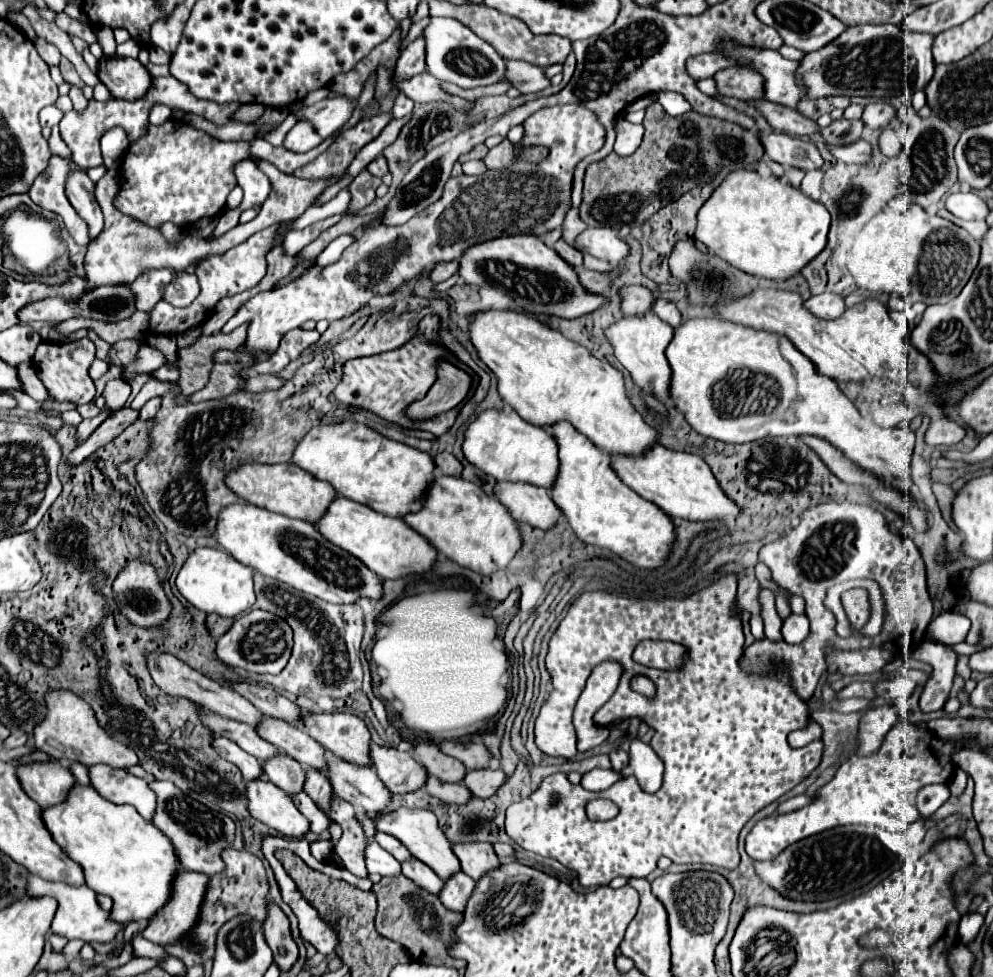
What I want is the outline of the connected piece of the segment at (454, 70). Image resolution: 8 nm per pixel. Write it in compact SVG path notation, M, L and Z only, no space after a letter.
M431 18L431 24L425 28L427 42L427 70L445 82L453 82L461 88L477 88L497 84L505 76L505 58L501 58L491 44L469 32L463 24L451 18Z

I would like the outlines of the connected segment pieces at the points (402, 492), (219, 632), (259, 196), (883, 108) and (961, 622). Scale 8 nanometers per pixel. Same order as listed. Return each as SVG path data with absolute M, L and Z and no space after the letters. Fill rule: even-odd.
M351 420L311 428L293 450L291 462L317 480L329 482L339 496L397 518L421 508L423 490L433 482L435 468L427 452L385 438L373 428Z
M209 614L209 616L207 616L207 628L209 628L209 632L211 632L213 638L223 636L223 634L231 628L231 624L233 624L231 618L223 618L223 616L219 618L219 616L215 616L215 614Z
M251 160L239 162L237 168L235 168L235 176L237 176L239 186L245 192L245 198L243 198L243 208L245 210L241 212L241 222L249 222L257 216L253 208L269 198L271 182L265 174L259 172L259 168ZM247 208L251 208L251 210L247 210Z
M867 104L863 110L863 122L869 128L885 128L895 118L895 108L891 104Z
M949 610L949 612L941 612L937 618L933 618L929 632L941 644L957 644L957 642L965 640L969 628L971 628L969 618Z

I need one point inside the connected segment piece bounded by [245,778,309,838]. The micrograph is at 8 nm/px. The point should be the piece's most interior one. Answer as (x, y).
(266, 802)

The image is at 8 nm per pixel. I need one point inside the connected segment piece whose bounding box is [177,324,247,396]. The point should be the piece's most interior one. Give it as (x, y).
(196, 362)

